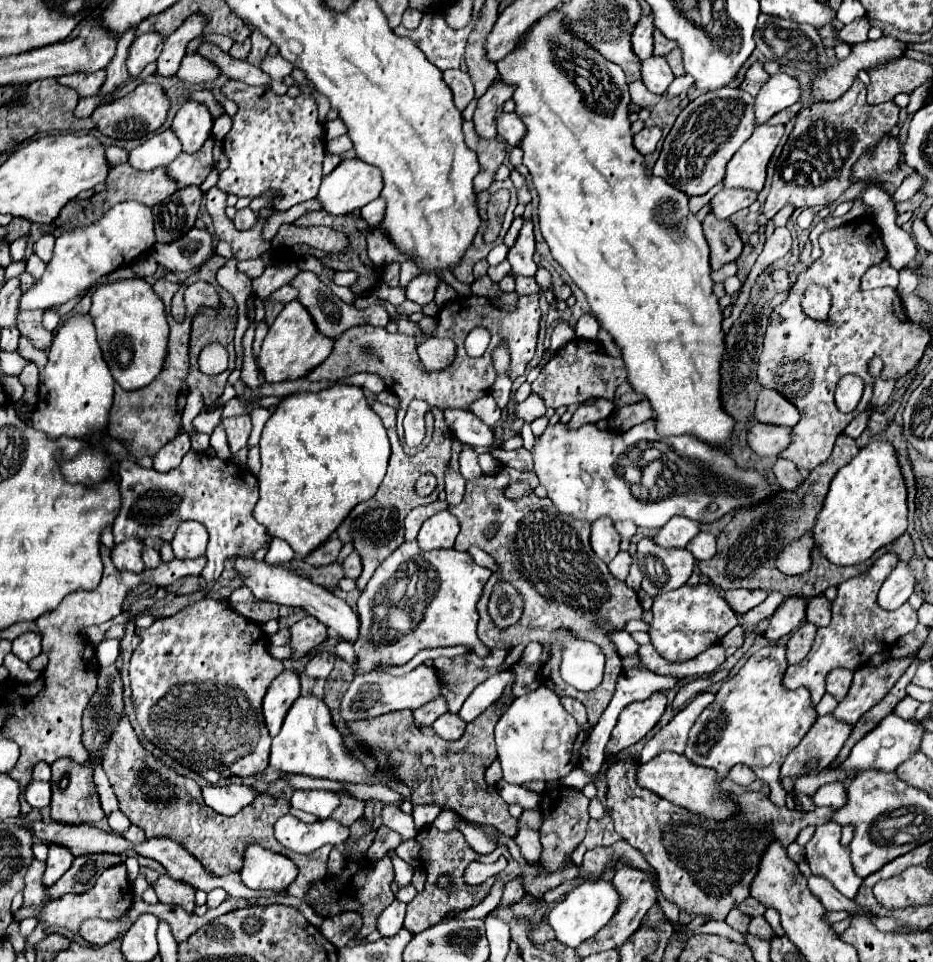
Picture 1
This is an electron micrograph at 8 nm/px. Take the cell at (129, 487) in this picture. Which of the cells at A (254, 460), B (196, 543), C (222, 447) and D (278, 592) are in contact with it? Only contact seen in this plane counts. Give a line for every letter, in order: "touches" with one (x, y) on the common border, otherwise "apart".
A: touches (250, 471)
B: touches (192, 520)
C: touches (223, 459)
D: touches (242, 554)

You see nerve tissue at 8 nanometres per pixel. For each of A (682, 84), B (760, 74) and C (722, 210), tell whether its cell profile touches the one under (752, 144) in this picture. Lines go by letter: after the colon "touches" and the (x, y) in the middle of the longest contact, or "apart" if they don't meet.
A: apart
B: apart
C: touches (741, 188)

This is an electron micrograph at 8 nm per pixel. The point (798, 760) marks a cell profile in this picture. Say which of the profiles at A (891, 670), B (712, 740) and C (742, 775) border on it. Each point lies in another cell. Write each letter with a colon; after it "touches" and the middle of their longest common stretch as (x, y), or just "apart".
A: touches (841, 720)
B: touches (795, 746)
C: apart

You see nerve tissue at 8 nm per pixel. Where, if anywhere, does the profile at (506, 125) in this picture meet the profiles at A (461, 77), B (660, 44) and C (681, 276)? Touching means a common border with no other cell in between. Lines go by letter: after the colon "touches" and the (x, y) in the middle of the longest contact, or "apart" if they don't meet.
A: apart
B: apart
C: touches (524, 126)

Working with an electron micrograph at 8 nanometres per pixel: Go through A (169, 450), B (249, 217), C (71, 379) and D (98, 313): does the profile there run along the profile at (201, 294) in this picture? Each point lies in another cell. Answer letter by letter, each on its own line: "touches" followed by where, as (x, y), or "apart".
A: touches (165, 444)
B: apart
C: touches (111, 405)
D: touches (166, 346)

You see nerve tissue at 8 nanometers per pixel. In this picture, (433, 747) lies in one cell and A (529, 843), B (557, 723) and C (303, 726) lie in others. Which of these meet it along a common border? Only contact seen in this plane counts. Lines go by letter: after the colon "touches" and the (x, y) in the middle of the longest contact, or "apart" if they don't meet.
A: touches (527, 827)
B: touches (494, 736)
C: touches (399, 778)

